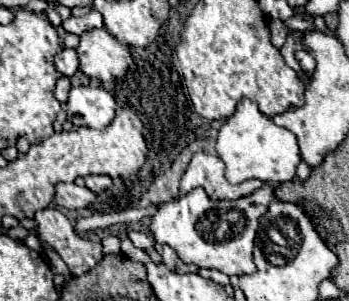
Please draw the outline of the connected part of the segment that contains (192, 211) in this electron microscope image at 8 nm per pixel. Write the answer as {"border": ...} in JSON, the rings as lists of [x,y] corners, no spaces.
{"border":[[[267,185],[237,201],[211,201],[203,189],[195,189],[179,201],[163,203],[151,219],[149,231],[157,243],[175,249],[183,263],[217,269],[225,275],[251,275],[255,273],[253,239],[259,227],[257,221],[273,199],[275,195]]]}

